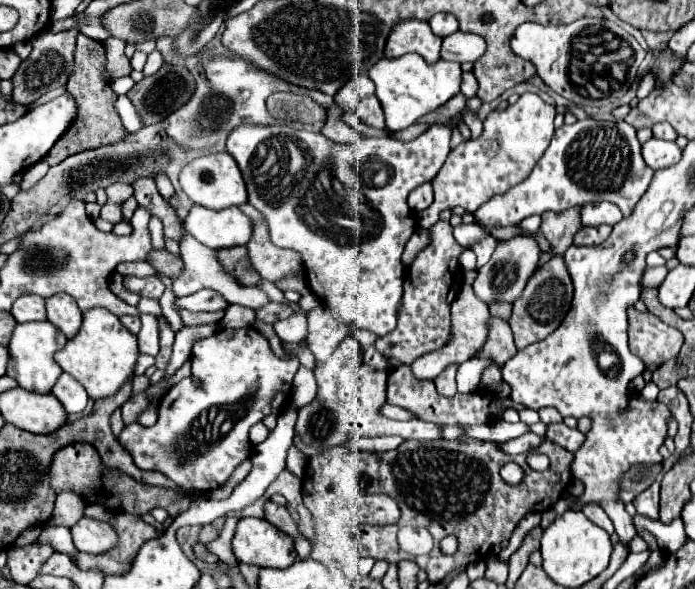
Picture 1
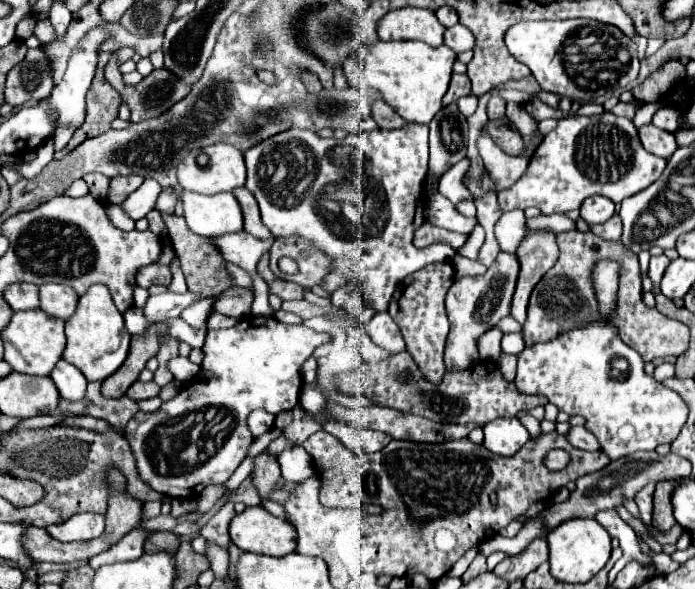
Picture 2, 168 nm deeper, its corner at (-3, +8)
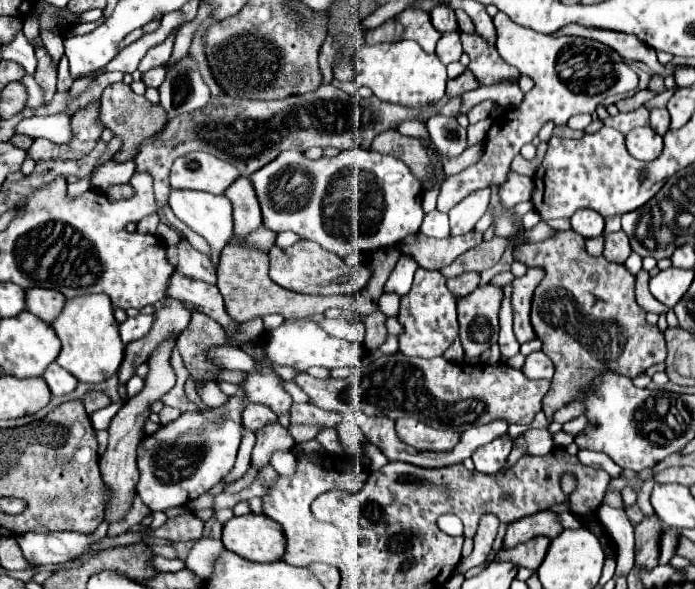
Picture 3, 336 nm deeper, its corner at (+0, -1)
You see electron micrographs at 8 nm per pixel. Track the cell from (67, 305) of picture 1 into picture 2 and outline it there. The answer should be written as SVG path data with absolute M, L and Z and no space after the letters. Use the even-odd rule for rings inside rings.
M44 284L38 288L40 292L40 308L56 318L70 318L78 304L78 294L64 284Z

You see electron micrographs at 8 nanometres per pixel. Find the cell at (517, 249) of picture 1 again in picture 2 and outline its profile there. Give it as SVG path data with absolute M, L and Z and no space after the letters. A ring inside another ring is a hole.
M500 252L496 262L482 276L456 278L446 296L446 310L450 318L450 336L444 352L444 362L450 370L462 370L476 364L478 358L478 338L496 326L504 316L510 314L510 302L518 278L518 258L514 254Z

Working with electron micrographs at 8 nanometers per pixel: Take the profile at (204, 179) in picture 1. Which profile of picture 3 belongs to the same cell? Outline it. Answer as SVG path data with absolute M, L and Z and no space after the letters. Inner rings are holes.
M189 153L177 159L171 167L173 189L207 191L213 195L225 193L225 189L241 177L237 167L211 155L211 153Z

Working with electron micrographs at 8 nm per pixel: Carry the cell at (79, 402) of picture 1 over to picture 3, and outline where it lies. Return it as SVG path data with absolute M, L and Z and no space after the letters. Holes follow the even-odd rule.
M51 363L51 365L47 367L43 379L47 381L51 393L57 395L57 397L69 395L69 393L73 393L75 387L77 387L77 379L75 379L69 371L65 371L63 367L59 367L57 363Z

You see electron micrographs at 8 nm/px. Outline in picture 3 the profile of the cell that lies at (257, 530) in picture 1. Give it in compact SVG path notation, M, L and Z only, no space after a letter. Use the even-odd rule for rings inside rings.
M249 513L225 523L223 545L249 561L273 563L285 553L285 535L267 515Z

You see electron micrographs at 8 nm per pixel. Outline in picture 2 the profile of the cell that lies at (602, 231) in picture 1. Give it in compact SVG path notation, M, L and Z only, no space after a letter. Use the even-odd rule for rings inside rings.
M612 216L612 218L606 220L604 224L592 226L592 232L598 234L600 238L604 238L604 240L614 240L614 242L618 242L618 240L620 240L620 234L622 234L620 216Z

